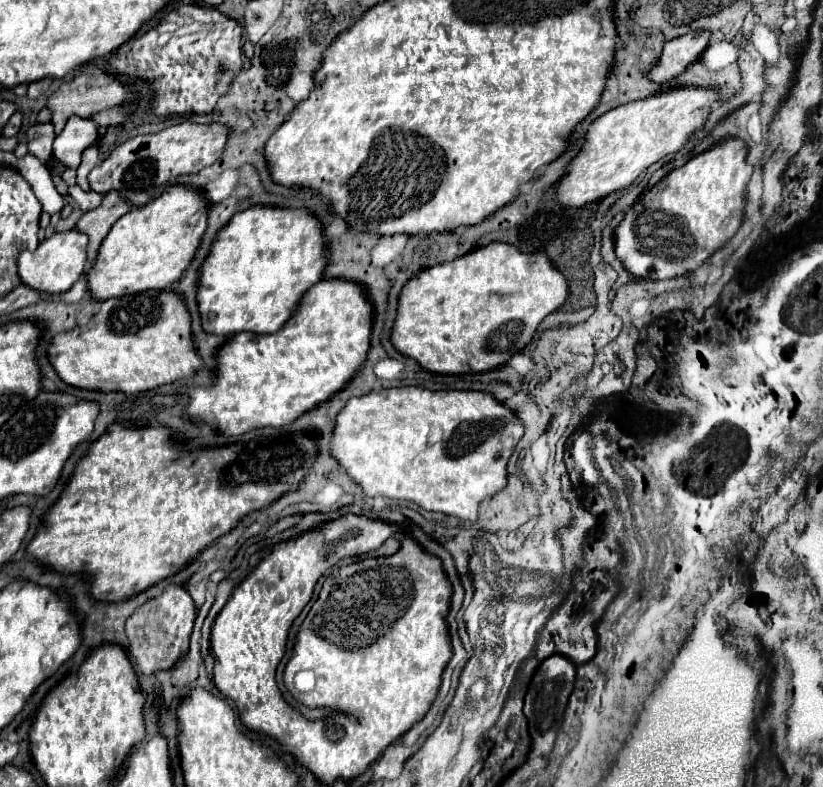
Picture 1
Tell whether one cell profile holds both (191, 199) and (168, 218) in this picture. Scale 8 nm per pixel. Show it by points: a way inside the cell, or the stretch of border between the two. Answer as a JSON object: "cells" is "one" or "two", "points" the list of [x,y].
{"cells":"one","points":[[176,203]]}

